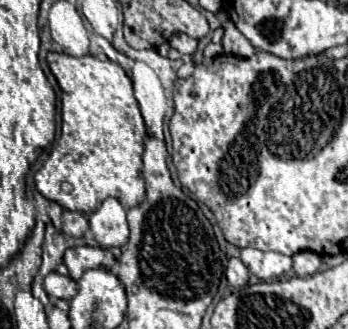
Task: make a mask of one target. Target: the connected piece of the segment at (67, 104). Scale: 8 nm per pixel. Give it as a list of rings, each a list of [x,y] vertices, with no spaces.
[[[48,53],[48,67],[50,71],[54,73],[60,89],[62,89],[62,125],[61,135],[56,141],[48,161],[42,165],[42,169],[36,173],[34,181],[36,181],[36,189],[50,201],[56,201],[58,205],[62,205],[64,209],[70,209],[70,211],[78,211],[78,213],[94,213],[98,209],[98,205],[106,199],[106,197],[116,197],[126,209],[132,209],[136,205],[140,205],[146,197],[146,191],[144,191],[144,177],[140,175],[142,173],[142,153],[144,153],[144,141],[148,137],[146,133],[146,125],[144,125],[144,119],[140,115],[140,109],[138,109],[138,101],[134,97],[134,91],[132,91],[132,81],[130,77],[126,75],[126,71],[118,65],[118,63],[112,63],[112,61],[100,61],[92,55],[84,55],[84,57],[72,57],[72,55],[66,55],[66,53]]]

